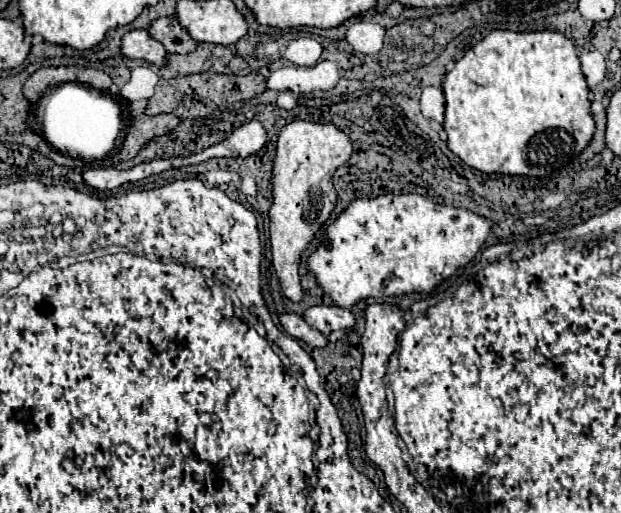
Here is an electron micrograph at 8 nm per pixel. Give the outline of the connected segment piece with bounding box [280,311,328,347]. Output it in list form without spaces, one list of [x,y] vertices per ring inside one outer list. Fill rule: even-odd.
[[[280,311],[280,323],[288,335],[308,343],[310,347],[326,347],[328,345],[328,339],[318,329],[310,327],[302,317],[298,317],[294,313]]]

